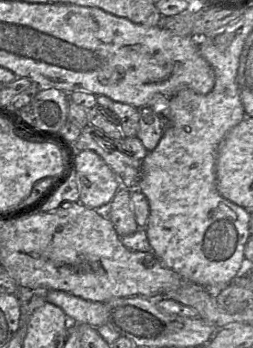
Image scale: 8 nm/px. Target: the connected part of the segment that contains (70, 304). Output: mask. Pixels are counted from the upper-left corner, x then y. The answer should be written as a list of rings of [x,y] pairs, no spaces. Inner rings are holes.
[[[49,290],[47,302],[61,308],[71,323],[85,323],[94,328],[106,325],[105,303],[87,301],[59,290]]]

